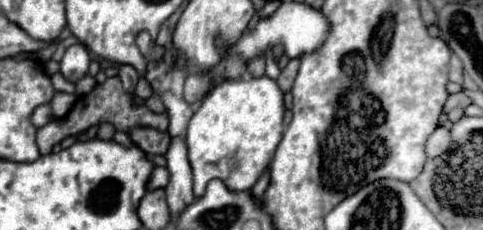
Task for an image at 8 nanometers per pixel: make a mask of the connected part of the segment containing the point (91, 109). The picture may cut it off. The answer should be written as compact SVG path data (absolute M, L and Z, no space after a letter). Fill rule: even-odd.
M109 77L105 79L105 83L99 83L93 87L93 91L85 97L81 97L73 109L67 113L65 119L53 119L51 123L43 125L41 129L37 129L37 147L41 151L41 155L47 155L51 153L53 145L63 141L65 137L69 135L79 135L81 131L93 127L93 125L99 125L99 123L113 123L117 131L129 131L131 127L135 125L147 125L147 127L155 127L159 131L167 131L167 125L169 125L169 117L167 113L153 113L149 111L145 105L139 105L139 107L133 107L131 103L131 97L123 91L121 87L121 81L119 77Z

